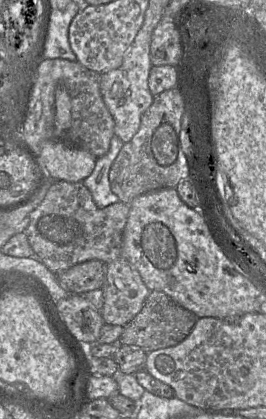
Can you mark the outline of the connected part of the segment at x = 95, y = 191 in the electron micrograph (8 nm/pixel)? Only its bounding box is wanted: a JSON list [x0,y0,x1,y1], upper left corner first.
[82,135,123,208]

